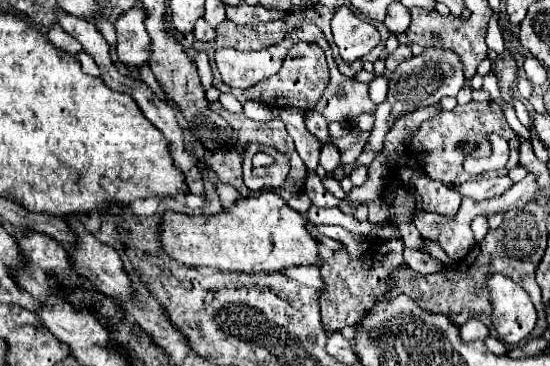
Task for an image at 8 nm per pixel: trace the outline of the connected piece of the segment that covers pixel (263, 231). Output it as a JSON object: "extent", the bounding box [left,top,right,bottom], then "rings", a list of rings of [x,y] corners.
{"extent":[162,193,320,273],"rings":[[[278,193],[238,199],[238,203],[216,217],[192,217],[166,213],[162,223],[162,247],[178,263],[194,267],[216,267],[236,273],[282,273],[288,267],[318,265],[320,243],[306,229],[308,219],[294,211]]]}

